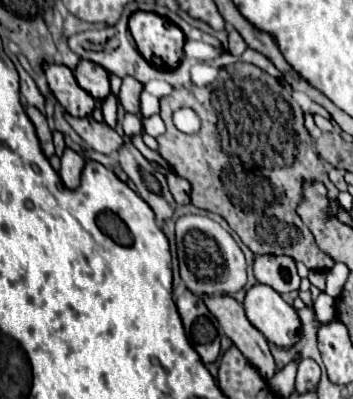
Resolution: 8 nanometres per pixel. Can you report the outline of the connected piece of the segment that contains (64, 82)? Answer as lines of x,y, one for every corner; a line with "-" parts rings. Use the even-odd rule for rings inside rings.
44,64
44,72
52,94
66,108
68,114
76,118
92,116
96,102
86,90
78,86
74,72
70,68
58,66
58,64

